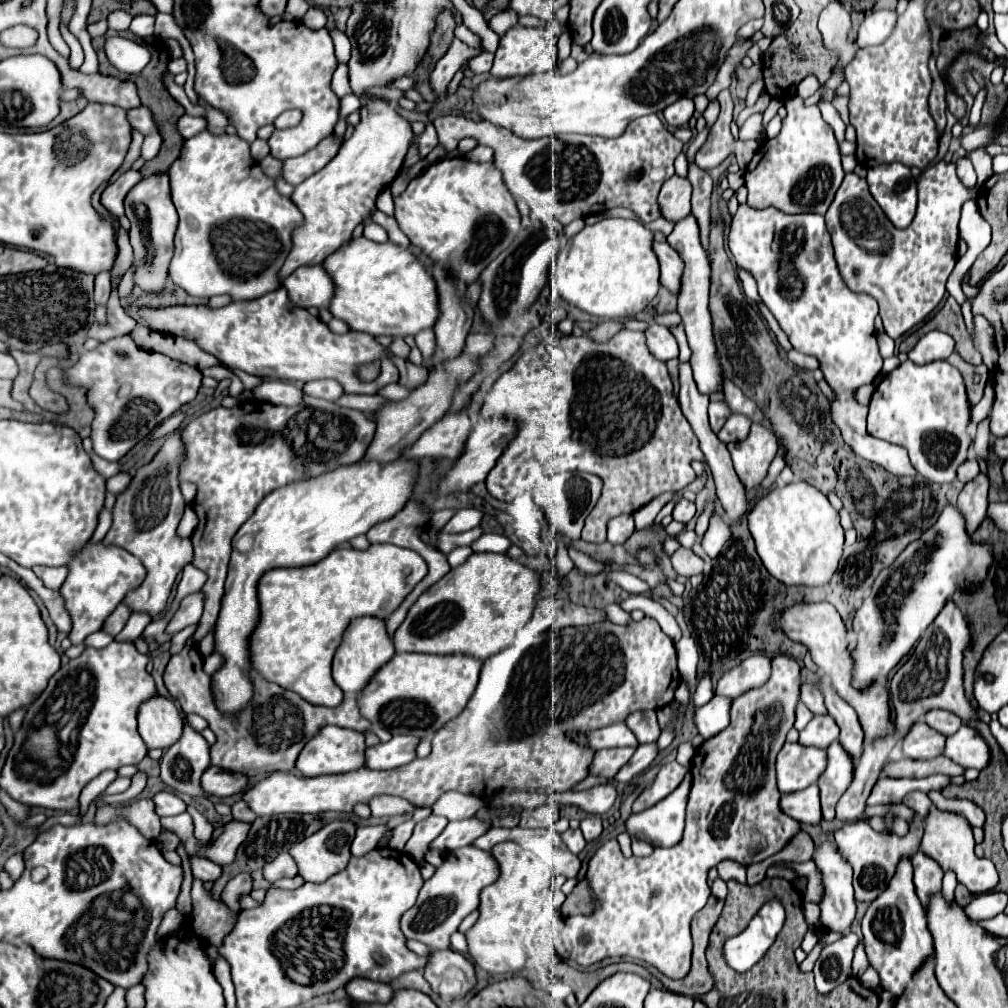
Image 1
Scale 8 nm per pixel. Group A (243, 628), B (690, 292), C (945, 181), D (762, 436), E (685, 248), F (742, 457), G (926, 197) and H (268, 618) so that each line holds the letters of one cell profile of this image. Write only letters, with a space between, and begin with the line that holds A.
A
B E
C G
D F
H

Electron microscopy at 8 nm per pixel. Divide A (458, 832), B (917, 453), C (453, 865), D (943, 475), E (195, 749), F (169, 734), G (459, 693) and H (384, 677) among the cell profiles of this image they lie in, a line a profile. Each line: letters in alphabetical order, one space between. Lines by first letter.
A
B D
C
E
F
G H

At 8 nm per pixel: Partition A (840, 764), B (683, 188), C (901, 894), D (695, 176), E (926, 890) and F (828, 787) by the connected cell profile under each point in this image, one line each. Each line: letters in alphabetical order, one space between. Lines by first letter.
A F
B
C
D
E

